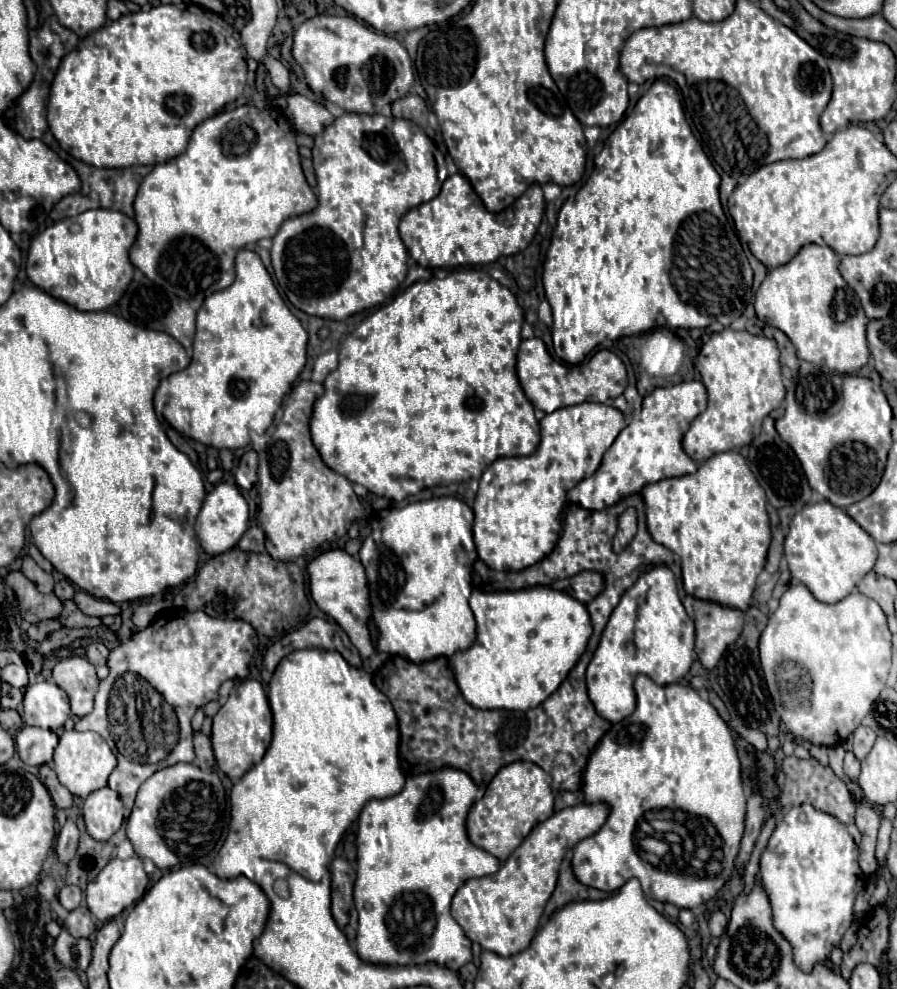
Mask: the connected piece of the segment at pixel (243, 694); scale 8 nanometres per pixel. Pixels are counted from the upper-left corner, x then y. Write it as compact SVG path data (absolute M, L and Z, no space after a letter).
M256 679L240 681L232 689L228 701L214 715L212 747L216 763L230 779L240 779L252 765L256 765L264 757L270 741L272 741L272 711L268 705L266 689Z

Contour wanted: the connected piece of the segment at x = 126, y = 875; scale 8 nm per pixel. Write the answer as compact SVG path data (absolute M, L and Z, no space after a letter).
M130 857L130 859L112 859L102 871L100 875L88 883L86 887L86 903L88 909L94 917L98 917L100 921L110 921L112 917L120 915L126 907L134 905L136 901L142 899L142 895L146 893L148 887L148 875L142 867L142 859L140 857Z

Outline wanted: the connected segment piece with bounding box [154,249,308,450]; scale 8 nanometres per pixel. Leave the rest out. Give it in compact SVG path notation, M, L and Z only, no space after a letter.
M240 249L236 255L236 279L230 287L206 297L196 317L194 355L190 367L160 381L154 395L154 409L178 433L216 449L236 450L250 443L250 433L262 435L274 421L282 397L290 391L306 365L308 333L292 315L260 257L250 249Z

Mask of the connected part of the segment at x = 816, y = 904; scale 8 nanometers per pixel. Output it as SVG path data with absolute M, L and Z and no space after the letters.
M810 803L788 809L776 823L776 829L760 857L760 883L770 899L772 923L780 935L792 945L794 963L800 971L812 973L816 965L828 965L830 953L840 945L842 935L854 921L856 895L866 885L866 875L858 865L858 845L848 833L846 825L830 813L824 813Z

